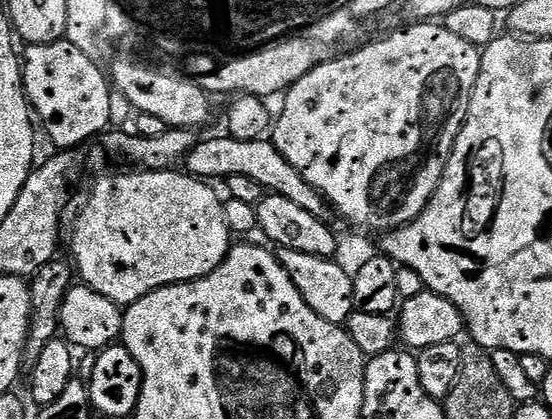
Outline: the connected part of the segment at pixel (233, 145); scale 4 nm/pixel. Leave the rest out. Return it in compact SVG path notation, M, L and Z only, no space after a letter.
M231 137L224 139L205 139L199 141L184 160L184 167L189 174L203 181L221 179L227 181L233 176L250 177L258 181L267 192L288 197L288 201L296 201L300 209L308 209L317 219L326 219L327 200L322 192L313 187L290 162L287 161L269 138L256 140L236 140Z

